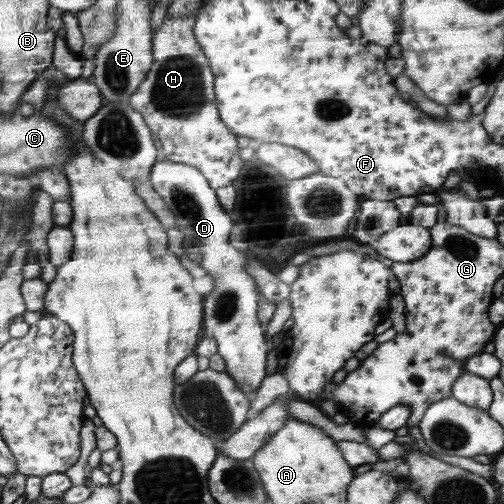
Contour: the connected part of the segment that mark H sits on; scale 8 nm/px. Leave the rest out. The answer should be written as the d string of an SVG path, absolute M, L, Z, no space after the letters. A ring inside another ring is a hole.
M200 8L191 15L168 16L166 14L164 16L162 25L152 34L154 62L142 86L138 87L128 103L140 114L145 114L145 122L150 130L158 134L157 144L162 146L161 160L198 167L198 170L201 170L201 173L209 179L209 185L216 191L218 188L230 185L230 182L240 174L242 160L238 158L240 147L236 146L238 136L220 118L214 94L214 76L209 67L208 58L202 53L197 36L193 34L198 14L200 14Z

